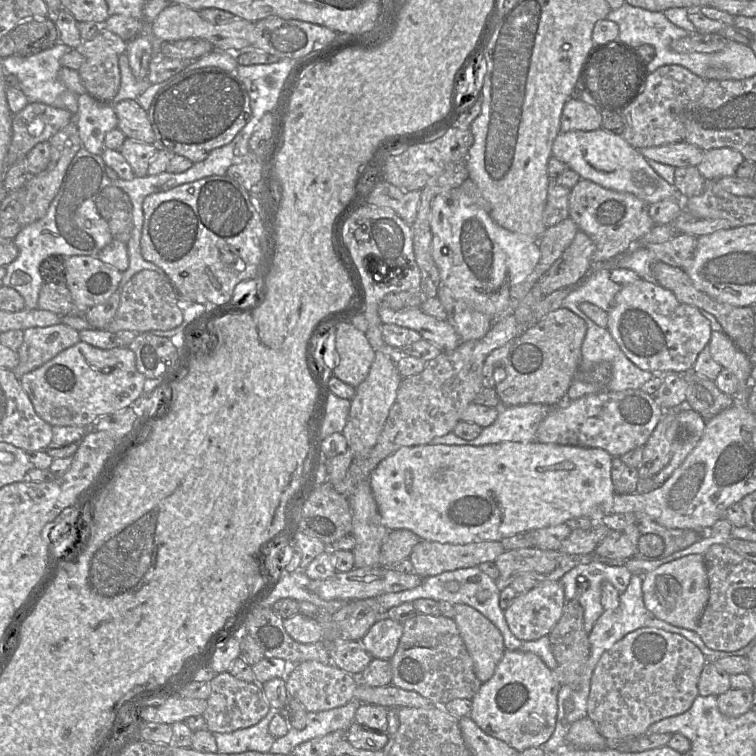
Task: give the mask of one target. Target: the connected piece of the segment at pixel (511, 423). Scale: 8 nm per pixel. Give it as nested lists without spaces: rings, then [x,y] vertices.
[[[500,402],[498,406],[495,407],[498,409],[496,421],[492,425],[482,429],[477,438],[465,440],[456,436],[453,432],[450,432],[444,436],[433,438],[430,444],[482,446],[502,442],[534,442],[536,441],[536,433],[539,424],[548,415],[552,407],[553,406],[544,404],[505,406]]]

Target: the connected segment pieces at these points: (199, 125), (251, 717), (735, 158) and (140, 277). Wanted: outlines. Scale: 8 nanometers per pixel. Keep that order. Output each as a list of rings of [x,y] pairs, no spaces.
[[[186,67],[164,82],[166,85],[154,96],[147,111],[158,150],[168,150],[198,163],[214,149],[230,143],[251,119],[250,98],[237,70]]]
[[[229,672],[216,674],[209,683],[211,692],[202,716],[206,720],[207,730],[212,733],[230,733],[254,726],[266,716],[270,709],[262,684],[247,683],[235,678]]]
[[[714,148],[704,152],[697,169],[706,181],[716,181],[726,176],[735,176],[739,165],[744,161],[742,154],[732,148]]]
[[[152,270],[136,273],[120,291],[120,304],[107,331],[117,333],[129,330],[137,333],[151,330],[170,330],[183,322],[183,312],[178,307],[178,294],[167,276],[161,276]]]

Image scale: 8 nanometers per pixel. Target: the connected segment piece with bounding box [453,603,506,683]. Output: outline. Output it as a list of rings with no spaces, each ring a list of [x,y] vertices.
[[[455,604],[454,621],[469,652],[477,678],[488,681],[506,648],[499,629],[482,613],[467,604]]]

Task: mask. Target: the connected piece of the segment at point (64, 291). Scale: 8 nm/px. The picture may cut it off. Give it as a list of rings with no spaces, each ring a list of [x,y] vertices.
[[[43,283],[38,298],[38,308],[59,316],[83,316],[79,313],[66,284]]]

